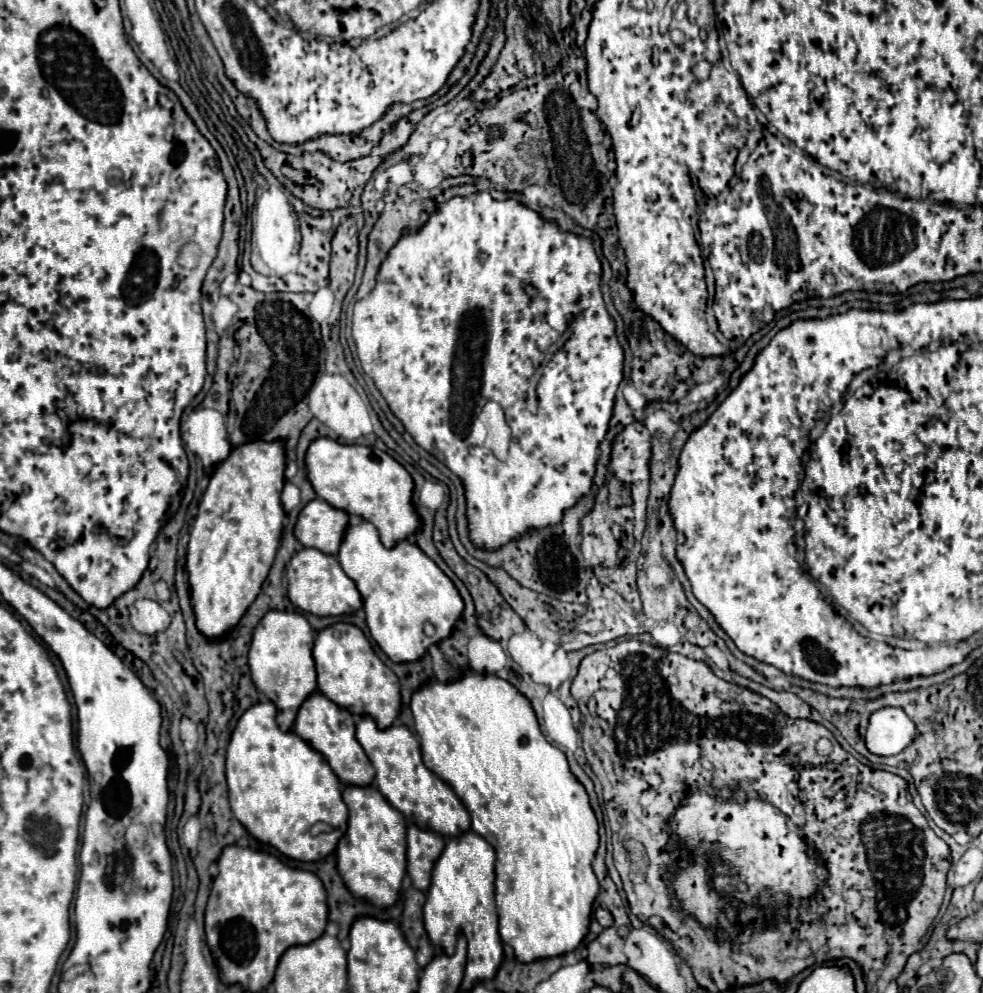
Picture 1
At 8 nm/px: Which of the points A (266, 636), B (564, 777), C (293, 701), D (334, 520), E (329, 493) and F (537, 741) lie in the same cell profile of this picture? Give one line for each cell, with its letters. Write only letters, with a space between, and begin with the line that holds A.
A C
B F
D
E

